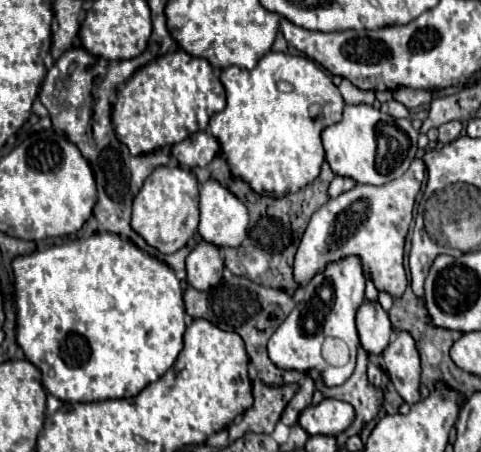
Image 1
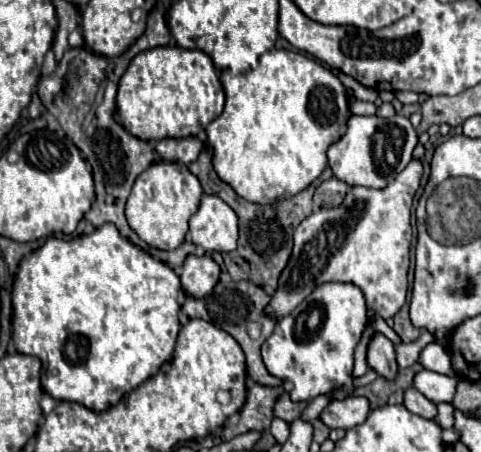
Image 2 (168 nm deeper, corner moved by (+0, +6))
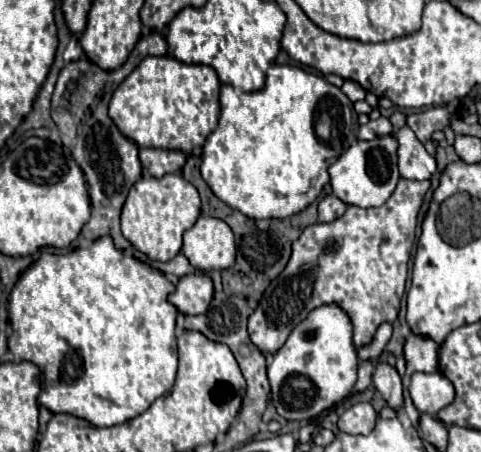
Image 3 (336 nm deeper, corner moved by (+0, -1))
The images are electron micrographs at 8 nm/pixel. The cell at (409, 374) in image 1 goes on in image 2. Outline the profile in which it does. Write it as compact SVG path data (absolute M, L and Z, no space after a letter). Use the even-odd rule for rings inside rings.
M415 387L405 389L405 407L411 413L421 415L425 419L435 419L435 415L437 415L435 403L431 403L427 397L423 397L423 393L419 393Z

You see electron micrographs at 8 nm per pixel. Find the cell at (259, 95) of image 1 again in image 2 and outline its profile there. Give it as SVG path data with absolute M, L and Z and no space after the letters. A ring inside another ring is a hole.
M271 49L271 51L263 53L259 57L257 69L253 69L249 73L243 73L243 75L221 73L221 83L223 83L225 97L227 97L225 111L217 119L213 119L207 125L207 129L205 129L207 131L207 145L213 151L213 167L215 167L217 175L221 177L221 181L229 183L237 191L237 195L241 195L243 199L247 199L251 203L259 203L259 205L271 205L271 203L275 203L275 201L279 201L283 197L293 197L299 191L303 191L305 187L309 187L323 173L323 169L327 167L325 151L327 151L327 147L331 143L335 143L345 133L345 123L347 123L347 119L351 115L351 111L349 111L349 95L347 95L347 89L343 87L343 83L325 65L321 65L319 61L315 61L315 59L307 57L307 55L301 55L297 51L287 51L287 49Z

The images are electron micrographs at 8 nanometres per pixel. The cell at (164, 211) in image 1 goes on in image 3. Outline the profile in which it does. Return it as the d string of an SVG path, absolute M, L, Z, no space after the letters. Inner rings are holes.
M167 174L163 178L143 176L129 190L121 212L123 236L143 254L153 260L167 262L181 252L183 232L189 230L201 214L201 200L195 186L183 180L181 174Z

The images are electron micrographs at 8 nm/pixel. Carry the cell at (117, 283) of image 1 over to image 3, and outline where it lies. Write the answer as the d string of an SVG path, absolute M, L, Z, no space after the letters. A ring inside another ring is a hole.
M103 236L103 238L95 240L91 248L79 248L69 254L59 254L59 256L41 254L41 258L23 272L23 276L17 280L17 284L9 296L9 322L13 328L13 334L9 336L9 342L7 342L15 362L29 360L35 366L39 366L39 370L43 374L43 382L45 382L43 394L37 396L39 404L51 412L63 412L63 414L83 418L83 420L91 422L93 426L115 426L115 424L123 424L131 418L139 416L159 396L167 394L171 390L171 386L175 382L175 374L177 374L177 342L175 342L177 308L167 302L167 296L173 290L175 290L175 286L161 272L157 272L157 270L149 268L147 264L143 264L131 256L125 256L121 250L117 250L113 246L111 236Z

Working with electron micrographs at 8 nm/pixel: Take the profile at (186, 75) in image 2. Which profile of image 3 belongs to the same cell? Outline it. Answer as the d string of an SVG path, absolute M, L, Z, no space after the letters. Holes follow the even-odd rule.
M147 56L115 90L109 102L109 116L119 132L123 132L125 138L133 140L141 148L165 148L191 154L195 148L201 148L205 138L217 128L219 90L221 82L211 66L183 64L171 56Z

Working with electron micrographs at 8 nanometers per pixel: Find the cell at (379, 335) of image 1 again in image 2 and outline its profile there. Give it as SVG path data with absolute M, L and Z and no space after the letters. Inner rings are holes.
M373 333L367 347L367 363L371 369L375 369L379 375L387 379L395 377L397 373L395 349L393 349L393 343L383 333Z

